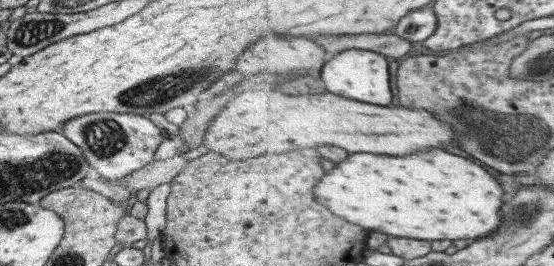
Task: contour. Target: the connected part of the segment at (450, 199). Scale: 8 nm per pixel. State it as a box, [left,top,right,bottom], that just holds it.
[319,148,503,240]

